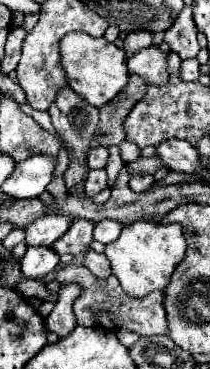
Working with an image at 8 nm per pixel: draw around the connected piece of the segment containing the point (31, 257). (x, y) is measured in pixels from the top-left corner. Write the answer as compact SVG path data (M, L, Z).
M27 248L21 260L23 278L43 278L55 270L59 256L51 248Z

